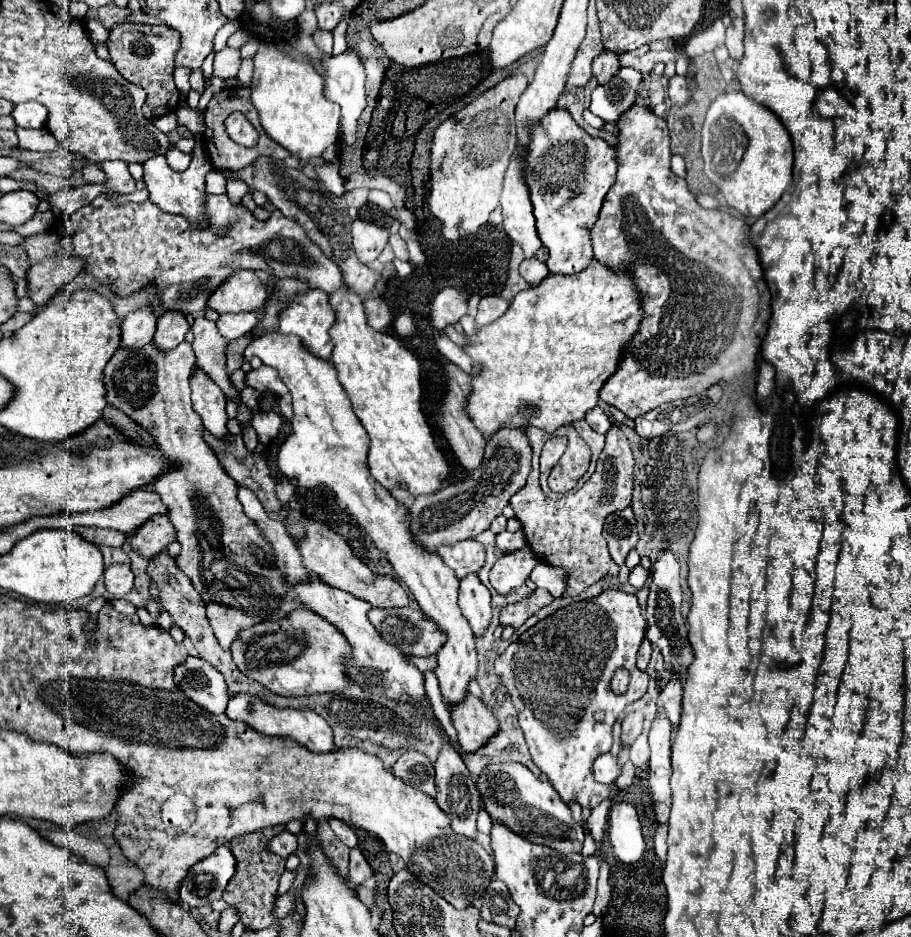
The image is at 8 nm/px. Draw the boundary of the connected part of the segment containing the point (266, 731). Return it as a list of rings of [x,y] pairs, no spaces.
[[[236,694],[230,698],[228,708],[226,708],[226,716],[230,716],[232,720],[242,720],[244,724],[248,724],[252,730],[264,734],[264,736],[280,736],[280,738],[292,738],[298,744],[306,746],[308,750],[332,750],[334,742],[332,742],[332,728],[330,724],[316,714],[314,710],[296,710],[296,708],[278,708],[272,706],[268,702],[264,702],[260,696],[254,694]]]

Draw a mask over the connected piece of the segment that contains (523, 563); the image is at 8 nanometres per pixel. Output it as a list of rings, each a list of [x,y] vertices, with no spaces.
[[[528,546],[512,552],[512,554],[504,554],[502,558],[496,560],[496,564],[490,570],[490,584],[502,592],[508,594],[510,590],[522,586],[526,582],[526,578],[530,576],[532,568],[538,564],[534,552],[530,552]]]

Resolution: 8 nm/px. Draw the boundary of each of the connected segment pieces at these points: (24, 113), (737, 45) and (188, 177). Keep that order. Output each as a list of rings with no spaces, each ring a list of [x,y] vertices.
[[[24,102],[14,106],[12,116],[20,128],[42,128],[48,118],[48,112],[38,102]]]
[[[734,18],[732,26],[726,32],[726,48],[730,52],[732,60],[740,60],[744,54],[744,20],[742,18]]]
[[[198,146],[194,150],[194,158],[190,162],[190,166],[184,172],[176,172],[168,166],[166,156],[152,156],[144,162],[144,182],[148,186],[150,192],[150,200],[164,212],[172,212],[172,214],[182,214],[188,216],[190,220],[198,220],[204,216],[204,176],[206,172],[212,168],[212,162],[208,160],[208,152],[204,152],[204,146]]]

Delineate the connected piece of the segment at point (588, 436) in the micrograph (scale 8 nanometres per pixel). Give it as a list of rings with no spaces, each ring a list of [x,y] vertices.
[[[576,420],[574,422],[574,428],[576,428],[576,432],[584,438],[584,442],[590,446],[590,450],[592,450],[592,460],[590,460],[590,468],[588,468],[588,472],[578,480],[577,485],[572,490],[572,493],[576,492],[582,487],[582,484],[592,476],[592,472],[594,472],[594,468],[596,468],[596,460],[598,460],[598,454],[602,452],[602,446],[604,446],[604,434],[598,434],[598,432],[594,432],[588,424],[586,424],[586,420]]]

